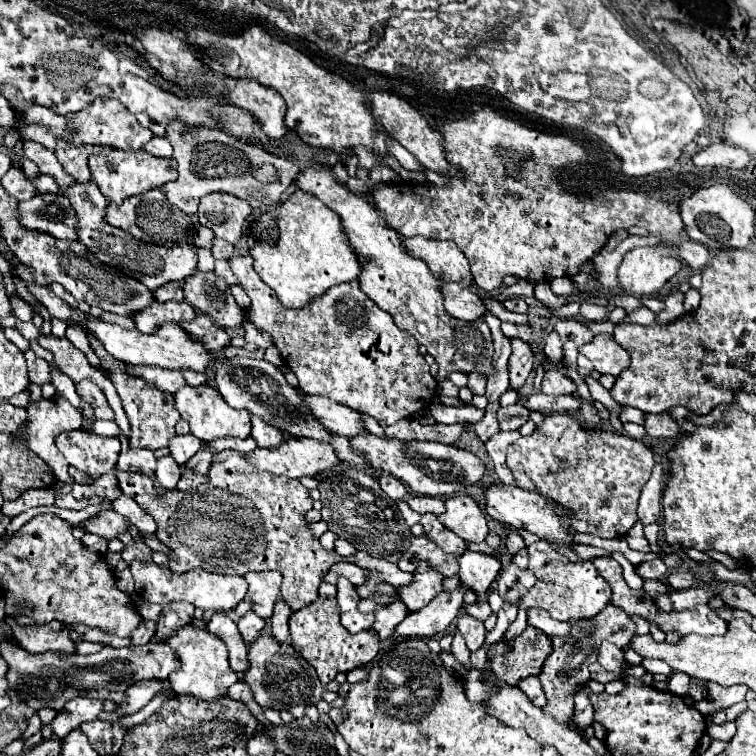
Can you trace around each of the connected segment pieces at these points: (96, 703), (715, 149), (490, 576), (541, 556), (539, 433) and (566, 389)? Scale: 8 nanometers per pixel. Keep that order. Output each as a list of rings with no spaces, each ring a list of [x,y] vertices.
[[[79,696],[75,700],[69,700],[65,710],[57,714],[57,718],[51,722],[51,728],[55,736],[63,738],[67,736],[73,728],[79,728],[83,722],[93,722],[99,718],[103,712],[103,700]]]
[[[713,144],[693,156],[695,166],[717,166],[717,168],[733,168],[743,170],[749,164],[749,154],[743,148]]]
[[[465,550],[465,554],[459,558],[459,564],[461,564],[461,570],[459,570],[461,582],[469,590],[473,590],[479,600],[483,600],[491,582],[497,578],[501,570],[501,562],[489,554]]]
[[[545,540],[533,542],[531,546],[527,546],[527,552],[529,552],[529,570],[535,574],[537,582],[529,590],[529,594],[525,594],[525,598],[521,600],[525,610],[543,608],[557,620],[575,622],[581,618],[593,618],[609,604],[611,598],[609,584],[601,578],[601,574],[597,574],[597,568],[593,566],[591,560],[573,564],[567,558],[563,558],[557,550],[553,550]]]
[[[549,414],[533,434],[521,436],[507,448],[507,466],[519,488],[535,490],[579,514],[579,532],[599,538],[623,538],[637,520],[637,500],[655,466],[655,454],[631,436],[617,434],[609,428],[587,430],[569,414]]]
[[[555,368],[555,370],[545,372],[541,392],[551,394],[551,396],[569,396],[577,392],[577,384],[569,376],[565,376],[561,370]]]

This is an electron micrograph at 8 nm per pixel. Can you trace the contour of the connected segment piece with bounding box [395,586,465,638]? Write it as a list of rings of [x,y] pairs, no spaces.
[[[465,586],[455,592],[441,592],[425,608],[407,614],[407,618],[397,624],[395,638],[435,638],[445,634],[461,610],[463,592]]]

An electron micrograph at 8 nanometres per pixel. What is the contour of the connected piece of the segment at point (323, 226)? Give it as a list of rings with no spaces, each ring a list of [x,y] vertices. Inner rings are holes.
[[[305,190],[293,192],[281,206],[269,212],[267,218],[269,218],[267,224],[251,222],[251,234],[255,236],[255,242],[251,246],[251,256],[255,258],[257,274],[267,286],[275,290],[279,302],[285,308],[301,308],[313,296],[321,296],[331,286],[341,284],[341,282],[351,282],[359,276],[361,262],[353,246],[349,246],[349,238],[345,238],[345,228],[341,224],[339,214],[333,212],[329,206],[325,206],[319,198],[313,198],[313,194]]]

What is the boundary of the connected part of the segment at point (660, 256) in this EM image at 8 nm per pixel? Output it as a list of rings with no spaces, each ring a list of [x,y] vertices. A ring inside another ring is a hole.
[[[643,246],[629,250],[619,266],[619,284],[625,294],[647,298],[679,272],[681,260],[669,246]]]

